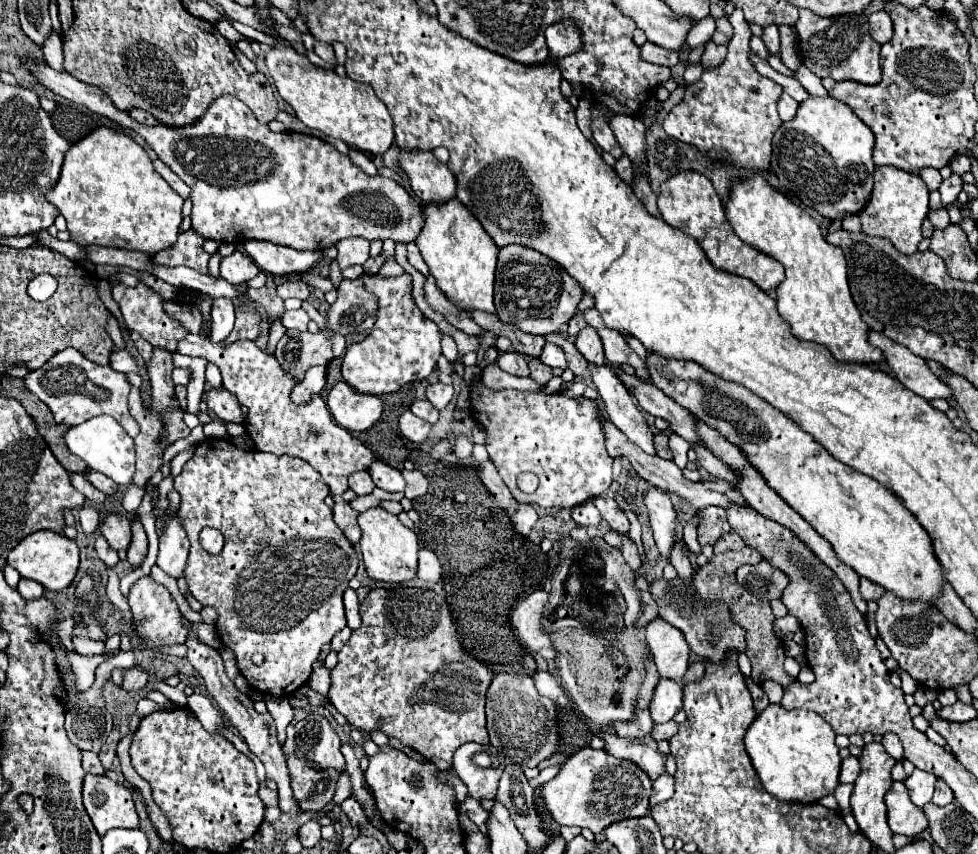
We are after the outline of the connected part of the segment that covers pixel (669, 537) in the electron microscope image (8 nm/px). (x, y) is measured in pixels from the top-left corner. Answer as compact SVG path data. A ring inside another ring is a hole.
M647 483L647 489L643 493L643 505L647 507L649 513L649 523L655 535L657 549L665 559L669 559L675 547L677 509L673 507L669 493L661 491L659 487L653 487L651 483Z

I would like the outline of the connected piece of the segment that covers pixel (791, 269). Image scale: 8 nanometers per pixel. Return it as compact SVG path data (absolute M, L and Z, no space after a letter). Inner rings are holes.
M761 175L733 185L725 213L747 245L771 255L785 267L785 281L777 287L777 309L795 337L829 347L833 357L843 363L873 365L885 361L885 353L869 345L869 327L851 299L845 255L825 241L815 219L775 191Z

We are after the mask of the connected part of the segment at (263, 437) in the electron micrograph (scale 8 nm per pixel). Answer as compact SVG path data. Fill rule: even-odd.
M187 335L179 343L177 351L191 357L203 357L219 367L225 389L235 393L239 401L249 409L245 427L247 435L255 443L255 449L273 455L293 455L307 461L321 473L331 493L341 495L347 489L347 477L353 471L367 469L375 461L375 455L357 437L333 423L329 407L325 405L321 395L313 395L313 401L309 405L295 407L289 401L289 393L297 385L297 381L285 375L275 357L267 357L253 341L213 343L201 335Z

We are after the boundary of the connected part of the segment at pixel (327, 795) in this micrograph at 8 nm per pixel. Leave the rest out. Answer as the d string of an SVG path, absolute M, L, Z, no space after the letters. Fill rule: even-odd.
M289 725L283 752L285 757L287 757L287 767L289 775L291 775L293 795L299 801L303 811L319 811L335 797L337 779L339 779L341 771L337 771L337 769L315 771L303 759L295 757L295 735L295 727Z

